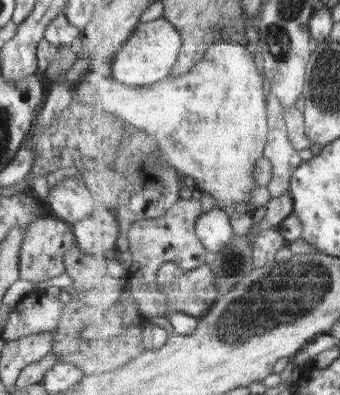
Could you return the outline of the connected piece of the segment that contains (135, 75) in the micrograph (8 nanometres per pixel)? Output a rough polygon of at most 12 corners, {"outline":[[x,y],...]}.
{"outline":[[143,21],[108,71],[128,85],[174,73],[179,27]]}

